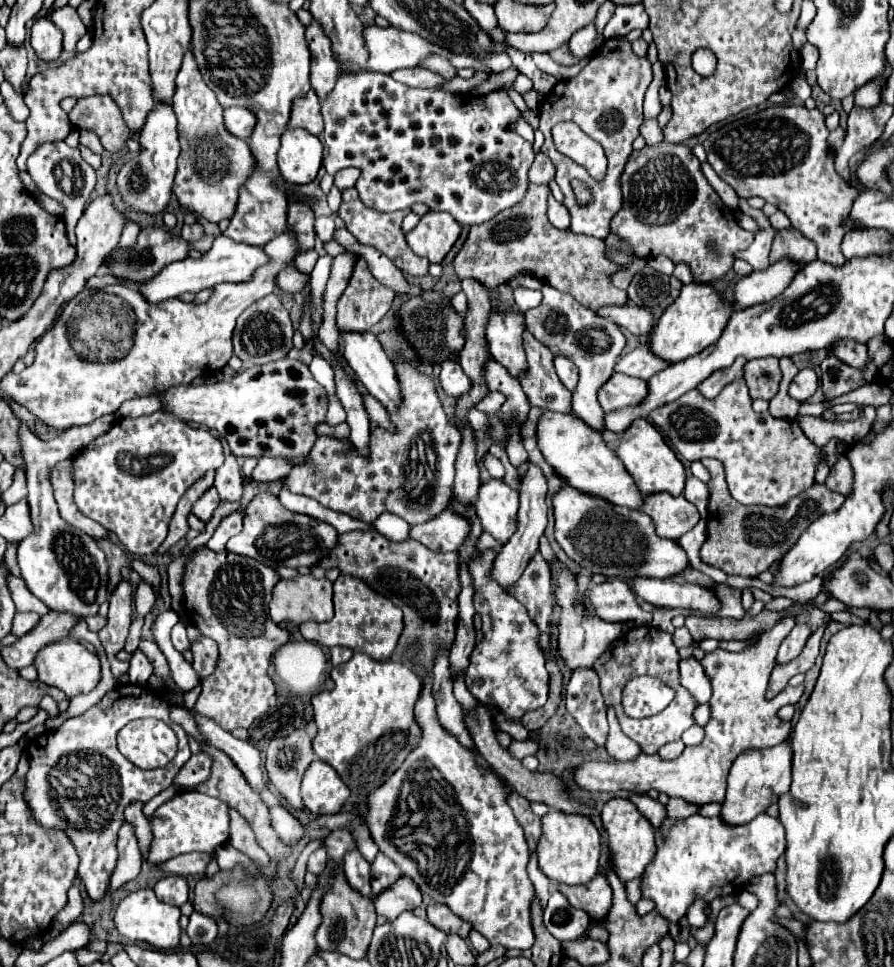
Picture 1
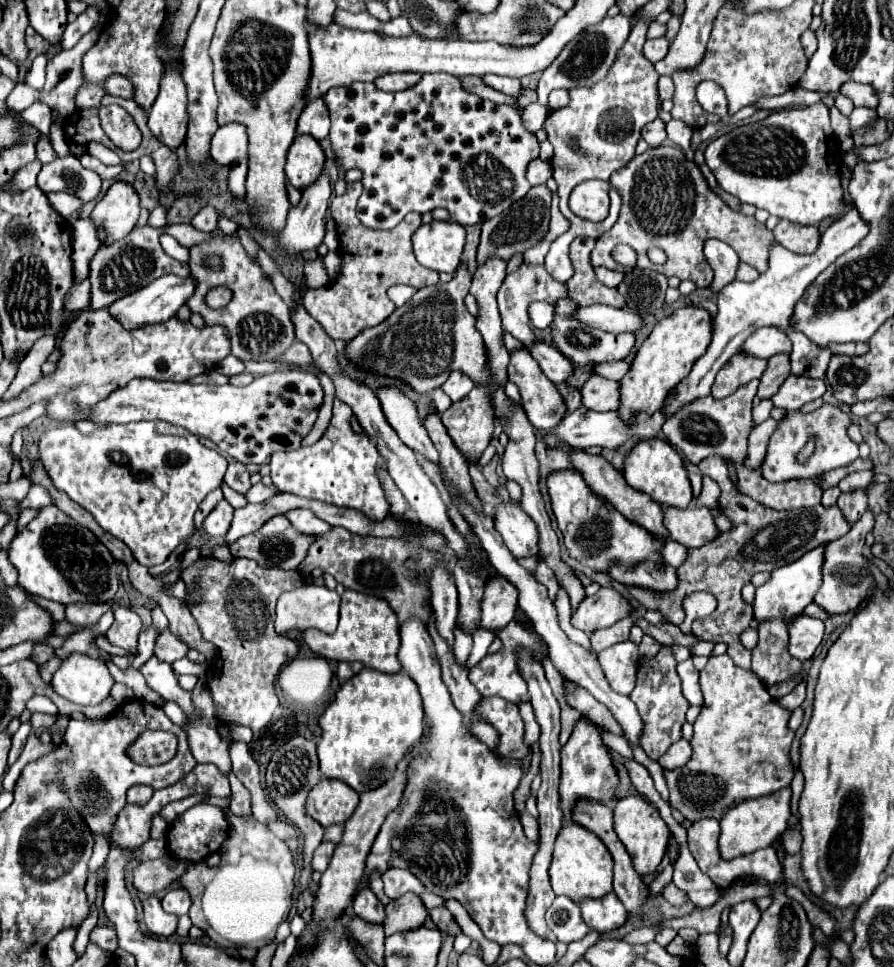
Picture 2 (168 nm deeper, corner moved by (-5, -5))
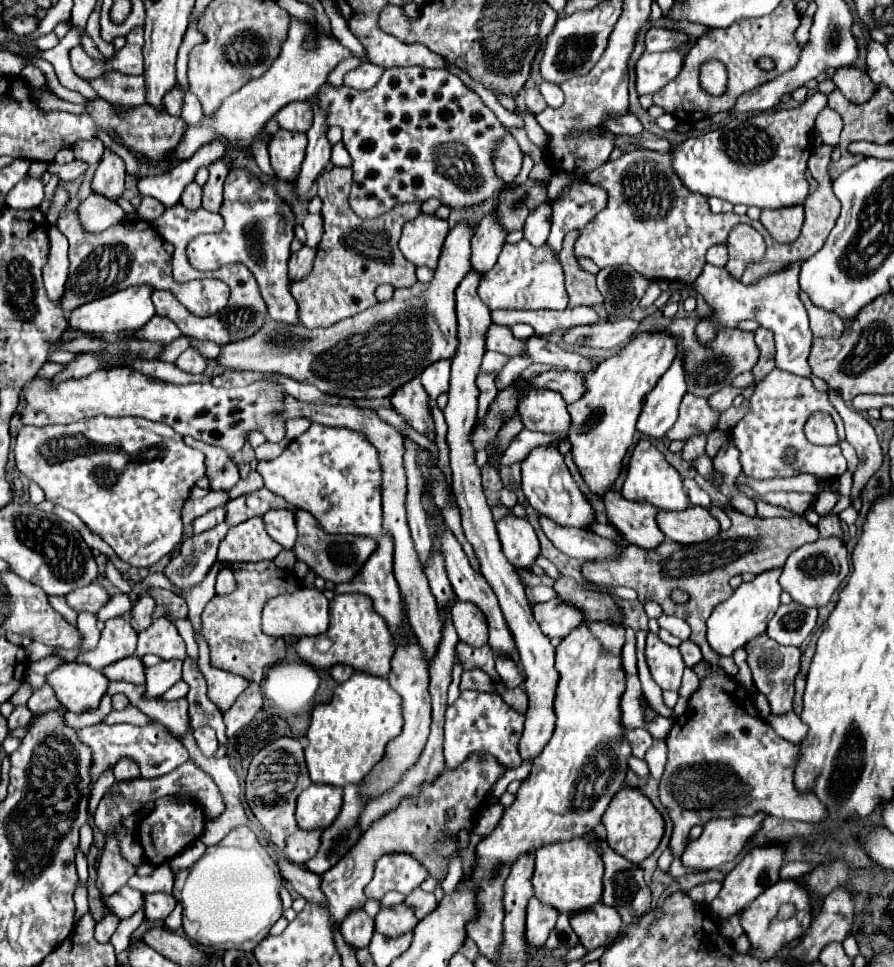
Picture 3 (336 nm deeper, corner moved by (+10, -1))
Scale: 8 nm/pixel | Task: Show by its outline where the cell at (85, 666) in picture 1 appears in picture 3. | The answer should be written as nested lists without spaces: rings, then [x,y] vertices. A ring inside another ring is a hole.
[[[79,662],[57,666],[47,676],[47,684],[55,690],[57,700],[71,712],[95,710],[107,690],[109,680],[103,672]]]

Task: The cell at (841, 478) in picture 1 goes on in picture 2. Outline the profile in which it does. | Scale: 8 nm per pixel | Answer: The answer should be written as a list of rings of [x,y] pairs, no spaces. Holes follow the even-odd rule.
[[[854,490],[838,498],[838,508],[848,524],[854,524],[860,518],[860,514],[864,514],[866,506],[868,506],[868,496],[864,490]]]

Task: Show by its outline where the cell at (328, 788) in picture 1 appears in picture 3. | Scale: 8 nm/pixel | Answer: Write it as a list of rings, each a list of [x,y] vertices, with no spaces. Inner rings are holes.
[[[311,784],[297,798],[297,826],[301,830],[325,830],[329,828],[341,810],[343,790],[337,786]]]

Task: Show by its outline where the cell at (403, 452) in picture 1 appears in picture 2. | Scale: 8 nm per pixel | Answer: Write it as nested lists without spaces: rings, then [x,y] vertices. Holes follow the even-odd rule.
[[[262,482],[250,486],[250,490],[244,494],[248,502],[264,502],[268,498],[272,498],[272,494],[276,494],[276,486],[264,486]]]

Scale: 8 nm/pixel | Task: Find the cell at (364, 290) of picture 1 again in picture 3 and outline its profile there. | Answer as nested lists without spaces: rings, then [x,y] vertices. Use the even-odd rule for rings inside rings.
[[[333,168],[317,178],[317,194],[323,200],[323,240],[317,246],[313,272],[303,280],[291,282],[291,294],[299,306],[301,324],[307,328],[327,328],[343,318],[355,316],[377,304],[375,288],[379,284],[413,286],[415,266],[405,260],[397,248],[399,234],[405,222],[421,214],[419,202],[395,206],[377,220],[357,220],[357,214],[347,204],[351,190],[351,168]]]

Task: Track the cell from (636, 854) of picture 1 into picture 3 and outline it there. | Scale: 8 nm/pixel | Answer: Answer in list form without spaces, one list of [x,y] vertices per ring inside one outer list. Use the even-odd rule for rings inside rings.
[[[623,788],[611,798],[603,814],[603,826],[607,832],[607,844],[613,846],[613,850],[617,850],[617,854],[621,854],[623,858],[629,858],[633,864],[641,864],[647,856],[655,852],[655,848],[659,846],[663,838],[663,830],[665,830],[665,822],[661,814],[635,788]]]

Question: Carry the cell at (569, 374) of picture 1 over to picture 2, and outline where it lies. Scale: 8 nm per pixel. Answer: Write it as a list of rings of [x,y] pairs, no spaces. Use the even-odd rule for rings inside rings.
[[[536,342],[536,344],[528,346],[528,352],[540,364],[540,368],[548,376],[548,380],[552,380],[554,384],[560,384],[570,378],[572,364],[568,362],[568,358],[562,356],[562,352],[558,348],[554,348],[546,342]]]

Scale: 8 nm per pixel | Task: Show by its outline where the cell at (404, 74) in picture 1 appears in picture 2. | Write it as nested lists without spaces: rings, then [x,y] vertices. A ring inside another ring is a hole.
[[[394,72],[394,74],[384,74],[374,80],[374,86],[386,92],[396,92],[396,90],[406,90],[408,86],[414,86],[420,80],[420,74],[416,72]]]

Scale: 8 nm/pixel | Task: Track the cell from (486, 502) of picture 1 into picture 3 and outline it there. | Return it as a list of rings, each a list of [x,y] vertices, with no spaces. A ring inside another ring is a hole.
[[[507,514],[501,520],[497,520],[497,534],[501,538],[501,548],[505,558],[515,568],[529,570],[541,552],[539,540],[529,520]]]

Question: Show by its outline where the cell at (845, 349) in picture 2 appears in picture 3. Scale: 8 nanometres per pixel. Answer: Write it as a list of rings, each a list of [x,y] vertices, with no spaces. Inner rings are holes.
[[[801,292],[801,302],[807,308],[807,314],[811,320],[811,332],[815,338],[839,338],[843,334],[845,326],[837,314],[825,312],[825,310],[813,306],[811,300],[807,298],[807,294],[803,294],[803,292]]]

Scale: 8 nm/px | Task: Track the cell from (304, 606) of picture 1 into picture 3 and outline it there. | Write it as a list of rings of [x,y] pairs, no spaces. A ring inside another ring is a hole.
[[[299,588],[293,594],[279,594],[263,608],[263,632],[269,636],[319,636],[329,628],[329,602],[321,590]]]

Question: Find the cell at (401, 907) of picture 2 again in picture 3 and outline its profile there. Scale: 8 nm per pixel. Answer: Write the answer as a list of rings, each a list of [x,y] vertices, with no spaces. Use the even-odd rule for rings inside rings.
[[[405,904],[393,906],[393,908],[381,908],[379,914],[375,916],[375,930],[389,936],[397,938],[405,932],[411,932],[417,926],[417,918],[413,910],[409,910]]]

